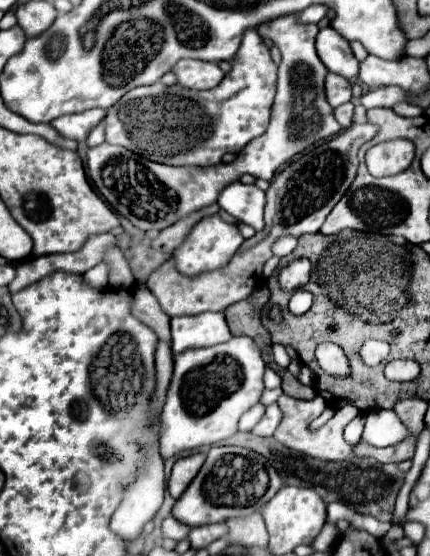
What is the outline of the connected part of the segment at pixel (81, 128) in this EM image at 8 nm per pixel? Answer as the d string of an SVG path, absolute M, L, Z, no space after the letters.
M247 30L243 36L243 48L237 50L235 58L231 60L231 70L225 74L223 82L215 86L213 90L189 90L179 84L165 86L161 82L155 82L151 86L139 86L135 90L129 90L117 104L113 104L107 110L91 108L81 114L69 114L63 118L53 120L53 126L59 130L59 134L69 136L77 142L83 142L87 134L105 118L105 140L109 144L123 146L147 160L171 164L171 166L211 166L219 164L223 154L235 152L239 154L245 144L249 144L253 138L265 134L271 118L271 106L275 98L275 80L277 80L277 64L271 60L269 48L263 44L263 38L257 34L257 30Z

